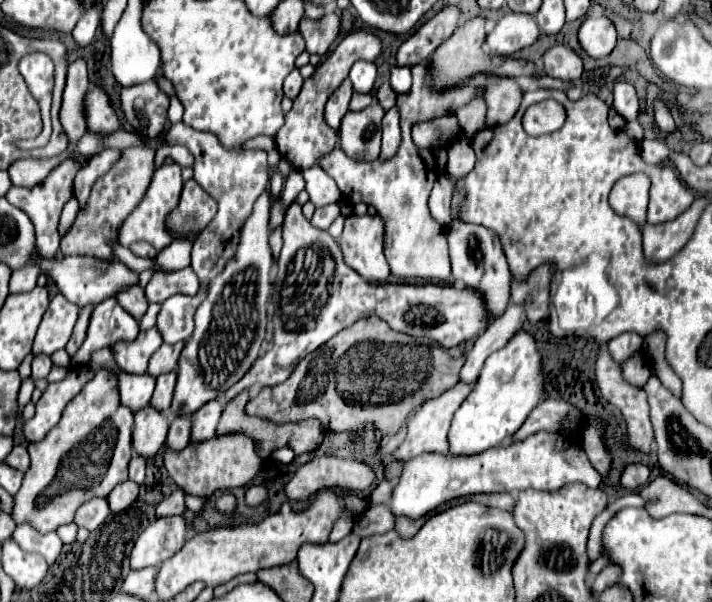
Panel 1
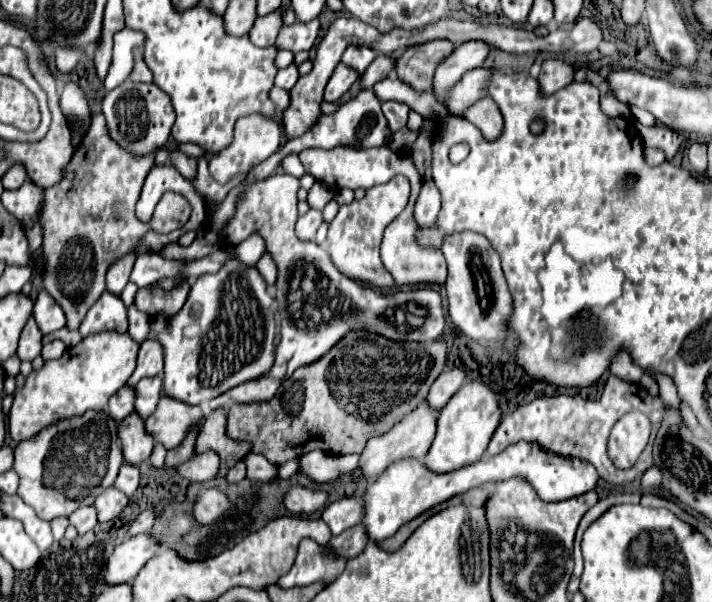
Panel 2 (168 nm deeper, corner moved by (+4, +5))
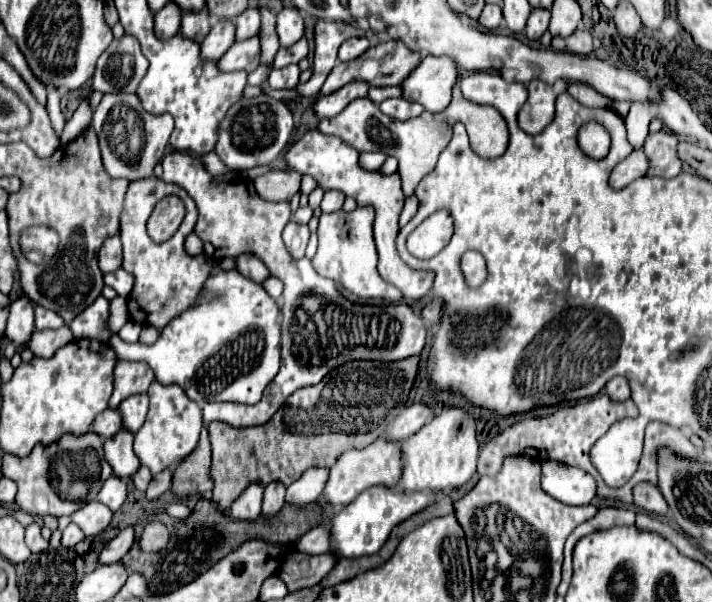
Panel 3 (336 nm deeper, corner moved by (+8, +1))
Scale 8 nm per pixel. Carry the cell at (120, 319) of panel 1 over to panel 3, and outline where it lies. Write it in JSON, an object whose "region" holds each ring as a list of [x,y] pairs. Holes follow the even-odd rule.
{"region":[[[98,297],[90,307],[86,307],[80,315],[76,315],[68,327],[74,337],[88,337],[98,341],[108,341],[110,331],[106,331],[106,321],[110,315],[110,305],[104,297]]]}

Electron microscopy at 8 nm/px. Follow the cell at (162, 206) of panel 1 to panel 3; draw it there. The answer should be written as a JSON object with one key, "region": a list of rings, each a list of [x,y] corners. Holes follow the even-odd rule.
{"region":[[[156,177],[130,183],[126,191],[126,199],[124,199],[124,209],[120,213],[120,239],[123,256],[122,269],[134,275],[134,287],[126,299],[128,315],[132,321],[140,325],[152,325],[156,331],[162,331],[174,317],[182,315],[186,309],[198,303],[204,291],[204,281],[210,275],[214,261],[206,255],[192,257],[186,253],[184,239],[192,233],[194,225],[196,225],[196,205],[188,197],[188,193],[184,193],[184,189],[180,189],[178,185],[168,185]],[[168,195],[176,195],[184,201],[186,215],[180,229],[168,241],[154,243],[148,237],[146,223],[156,203]]]}

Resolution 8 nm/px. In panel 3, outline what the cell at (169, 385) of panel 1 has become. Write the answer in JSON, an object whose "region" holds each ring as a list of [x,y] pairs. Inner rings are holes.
{"region":[[[148,395],[128,397],[128,401],[122,401],[118,409],[122,417],[122,427],[128,429],[130,433],[136,433],[148,413]]]}

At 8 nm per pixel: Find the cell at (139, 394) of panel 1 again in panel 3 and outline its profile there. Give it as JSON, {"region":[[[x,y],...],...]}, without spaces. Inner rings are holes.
{"region":[[[106,409],[104,413],[100,413],[94,423],[92,423],[92,431],[96,435],[100,435],[102,439],[108,439],[112,437],[114,433],[118,433],[122,427],[120,427],[120,413],[118,409]]]}

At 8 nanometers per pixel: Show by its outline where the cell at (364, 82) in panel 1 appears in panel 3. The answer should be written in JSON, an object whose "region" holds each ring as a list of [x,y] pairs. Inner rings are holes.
{"region":[[[352,37],[340,45],[338,59],[340,61],[352,61],[352,59],[360,57],[368,47],[370,47],[370,41],[366,37]]]}

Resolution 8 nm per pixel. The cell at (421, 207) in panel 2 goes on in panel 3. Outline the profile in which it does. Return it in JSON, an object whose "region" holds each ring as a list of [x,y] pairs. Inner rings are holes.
{"region":[[[412,195],[412,197],[406,199],[404,209],[402,209],[402,213],[400,213],[400,227],[404,227],[414,215],[416,215],[416,197]]]}

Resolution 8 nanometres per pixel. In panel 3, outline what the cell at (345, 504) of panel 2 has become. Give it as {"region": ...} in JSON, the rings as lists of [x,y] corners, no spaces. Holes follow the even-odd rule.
{"region":[[[314,527],[298,537],[294,549],[304,555],[320,555],[328,551],[328,527]]]}

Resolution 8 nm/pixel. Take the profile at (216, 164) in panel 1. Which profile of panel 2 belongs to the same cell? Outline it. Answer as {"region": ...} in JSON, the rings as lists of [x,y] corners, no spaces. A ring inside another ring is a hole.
{"region":[[[242,117],[240,119],[240,127],[236,127],[234,131],[234,141],[228,149],[222,149],[220,153],[216,153],[210,159],[210,175],[220,183],[226,185],[230,183],[230,179],[238,173],[248,173],[252,171],[260,161],[268,159],[272,153],[276,153],[276,149],[282,143],[282,129],[280,123],[272,117],[272,119],[264,119],[264,117]]]}

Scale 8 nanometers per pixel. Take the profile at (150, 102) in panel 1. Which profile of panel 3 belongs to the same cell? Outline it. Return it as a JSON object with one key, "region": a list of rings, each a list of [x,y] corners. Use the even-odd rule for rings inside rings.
{"region":[[[106,93],[92,115],[92,127],[100,141],[104,171],[110,177],[124,177],[128,181],[136,181],[152,177],[154,167],[164,157],[168,137],[174,129],[174,121],[168,113],[164,117],[150,117],[150,113],[144,113],[136,95]]]}

